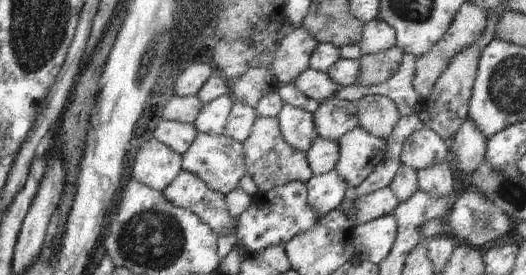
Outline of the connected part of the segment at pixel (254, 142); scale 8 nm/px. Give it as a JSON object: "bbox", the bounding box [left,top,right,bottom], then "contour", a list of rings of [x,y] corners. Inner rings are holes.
{"bbox":[243,117,312,193],"contour":[[[258,117],[248,140],[243,143],[247,174],[261,193],[270,192],[284,184],[299,181],[307,184],[312,178],[312,170],[306,152],[292,148],[282,137],[276,117]]]}

